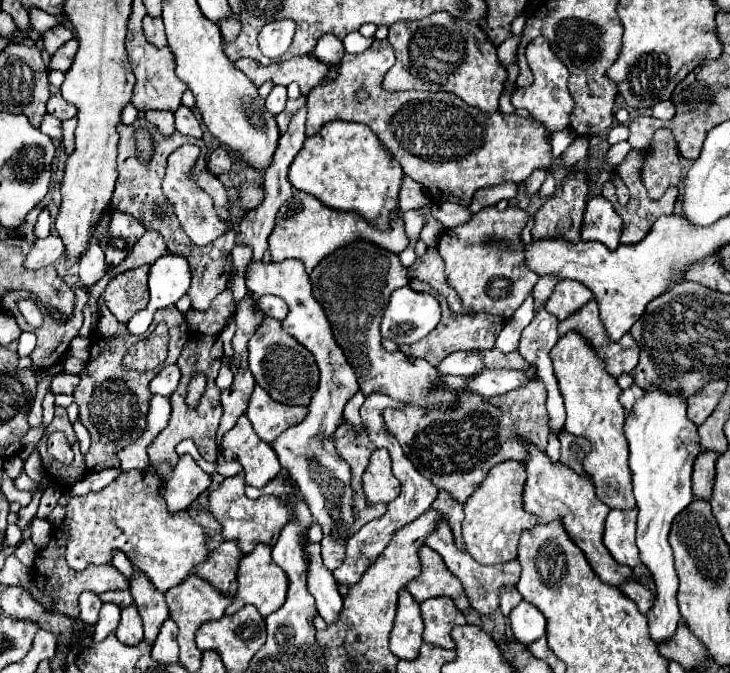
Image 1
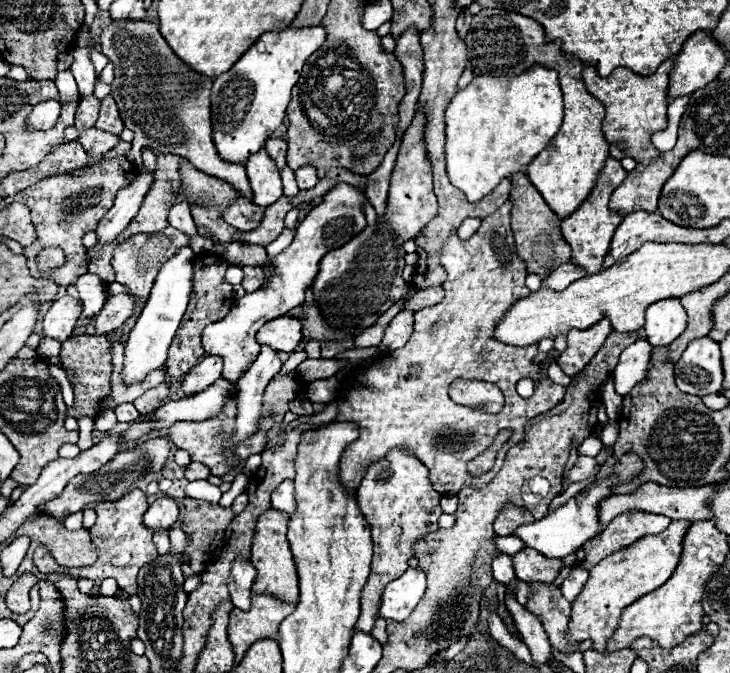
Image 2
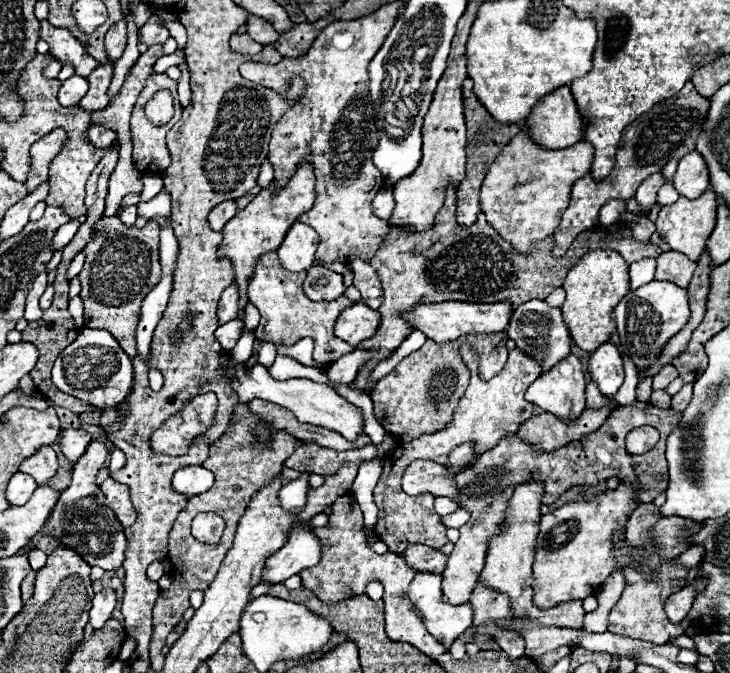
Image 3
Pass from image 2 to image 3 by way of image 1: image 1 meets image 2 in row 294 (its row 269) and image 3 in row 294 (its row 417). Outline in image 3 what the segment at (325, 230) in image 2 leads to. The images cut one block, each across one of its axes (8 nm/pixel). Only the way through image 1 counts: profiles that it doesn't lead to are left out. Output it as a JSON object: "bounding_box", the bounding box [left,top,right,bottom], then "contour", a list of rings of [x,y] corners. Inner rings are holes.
{"bounding_box":[304,266,346,302],"contour":[[[312,266],[304,280],[304,292],[314,302],[330,302],[342,296],[346,290],[342,276],[338,272],[326,270],[322,266]]]}

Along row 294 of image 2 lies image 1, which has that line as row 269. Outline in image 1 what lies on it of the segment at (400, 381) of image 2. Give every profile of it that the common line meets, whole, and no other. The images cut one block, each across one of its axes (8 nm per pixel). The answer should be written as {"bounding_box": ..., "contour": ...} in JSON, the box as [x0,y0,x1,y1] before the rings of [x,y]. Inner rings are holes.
{"bounding_box":[436,206,538,320],"contour":[[[488,206],[474,214],[470,222],[450,228],[440,236],[436,248],[446,262],[446,280],[458,292],[466,312],[488,312],[508,320],[532,292],[538,282],[538,274],[524,266],[522,248],[516,246],[510,252],[502,252],[484,244],[486,240],[508,240],[512,244],[520,244],[520,232],[528,218],[530,214],[520,208],[506,208],[500,212],[494,206]]]}

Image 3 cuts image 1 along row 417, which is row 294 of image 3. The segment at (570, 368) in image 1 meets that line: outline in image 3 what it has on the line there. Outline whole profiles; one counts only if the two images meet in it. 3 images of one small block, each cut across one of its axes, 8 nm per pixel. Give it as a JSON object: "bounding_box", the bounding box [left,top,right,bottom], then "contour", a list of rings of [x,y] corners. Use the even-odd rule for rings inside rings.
{"bounding_box":[562,250,628,352],"contour":[[[592,250],[580,258],[580,262],[568,272],[562,288],[566,290],[566,302],[562,304],[562,316],[568,324],[572,340],[586,352],[594,352],[600,344],[610,340],[614,332],[612,312],[616,304],[628,294],[628,264],[614,250]]]}

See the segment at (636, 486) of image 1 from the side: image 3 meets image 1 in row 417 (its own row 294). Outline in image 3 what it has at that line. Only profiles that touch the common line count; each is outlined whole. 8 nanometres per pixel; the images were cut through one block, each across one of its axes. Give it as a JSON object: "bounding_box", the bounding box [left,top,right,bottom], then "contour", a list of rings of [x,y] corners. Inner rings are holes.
{"bounding_box":[614,280,688,368],"contour":[[[652,280],[638,290],[626,294],[614,310],[614,322],[626,354],[634,360],[636,368],[646,368],[660,354],[662,346],[688,322],[688,292],[668,280]]]}

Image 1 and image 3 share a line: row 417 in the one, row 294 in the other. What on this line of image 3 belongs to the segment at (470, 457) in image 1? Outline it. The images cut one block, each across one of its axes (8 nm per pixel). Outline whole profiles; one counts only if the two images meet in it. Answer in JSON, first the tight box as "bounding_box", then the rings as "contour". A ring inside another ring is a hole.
{"bounding_box":[352,182,662,392],"contour":[[[448,182],[446,200],[440,212],[434,218],[434,226],[424,232],[408,232],[400,226],[390,226],[388,236],[384,236],[384,244],[376,250],[376,254],[368,260],[376,274],[380,274],[384,300],[378,308],[382,318],[376,334],[370,340],[364,340],[358,348],[376,348],[376,356],[358,372],[358,378],[352,382],[354,388],[362,388],[364,392],[372,392],[374,384],[368,382],[370,370],[386,356],[390,356],[400,342],[414,330],[408,322],[400,320],[400,312],[412,308],[418,302],[440,302],[440,300],[464,300],[464,302],[484,302],[492,304],[496,300],[512,298],[512,306],[518,308],[528,300],[544,300],[554,288],[560,288],[566,272],[588,252],[592,250],[616,250],[628,264],[640,260],[644,256],[654,258],[662,250],[656,244],[640,244],[632,238],[628,226],[620,222],[622,234],[616,232],[616,226],[604,226],[604,230],[586,230],[576,236],[570,250],[556,258],[552,256],[554,238],[548,236],[532,246],[530,256],[520,256],[502,236],[486,222],[484,214],[478,214],[476,224],[470,228],[460,226],[456,222],[456,184]]]}

